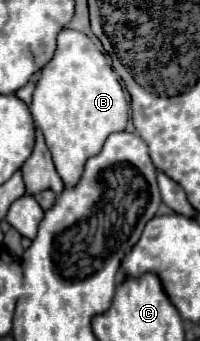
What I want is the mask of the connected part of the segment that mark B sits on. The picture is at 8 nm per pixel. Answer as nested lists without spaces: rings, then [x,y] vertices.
[[[61,30],[57,36],[57,48],[49,64],[41,70],[41,78],[33,92],[31,102],[31,114],[35,118],[35,124],[41,128],[47,148],[53,154],[55,168],[65,182],[65,186],[75,186],[81,180],[81,172],[85,168],[87,158],[101,152],[103,142],[113,132],[125,130],[125,92],[117,80],[117,74],[113,72],[111,64],[103,56],[103,52],[93,44],[89,36],[77,30]]]

